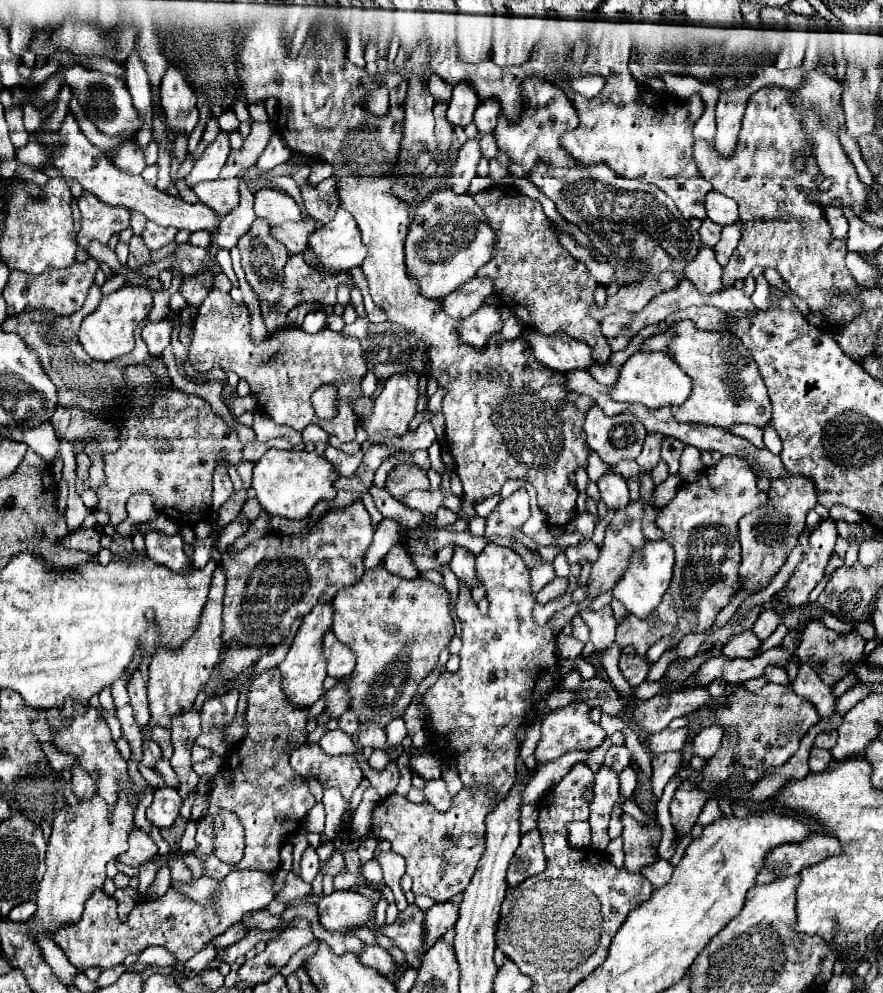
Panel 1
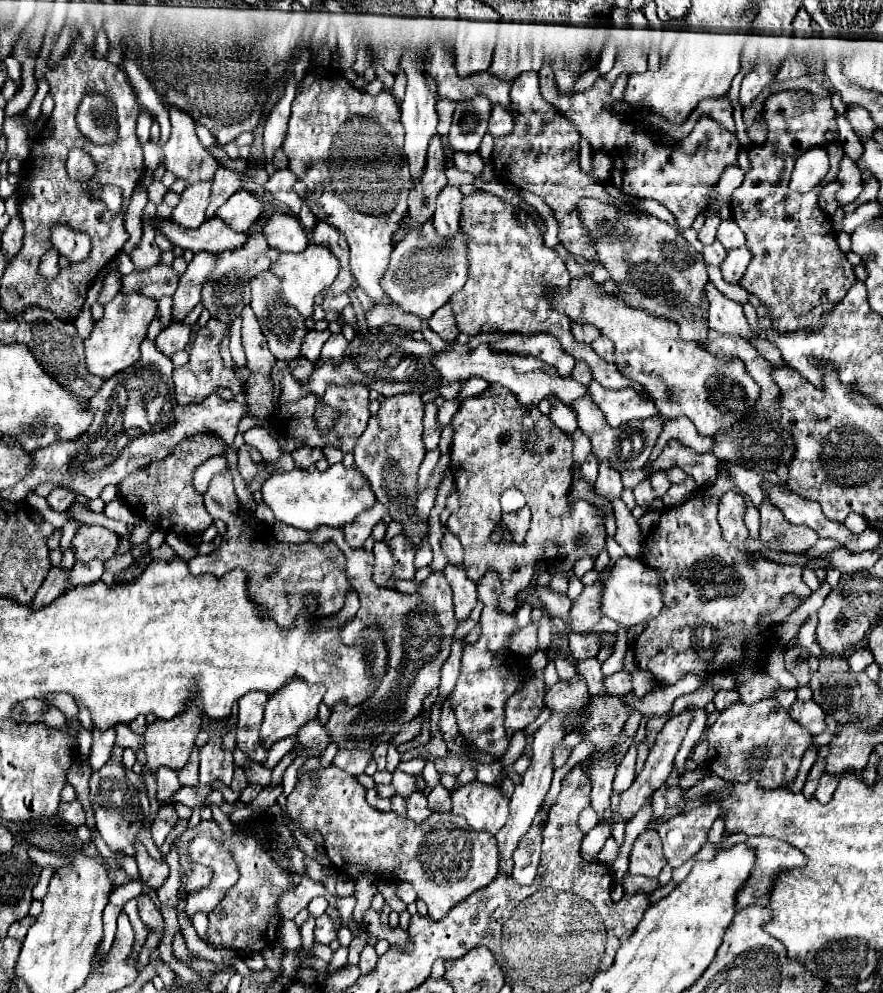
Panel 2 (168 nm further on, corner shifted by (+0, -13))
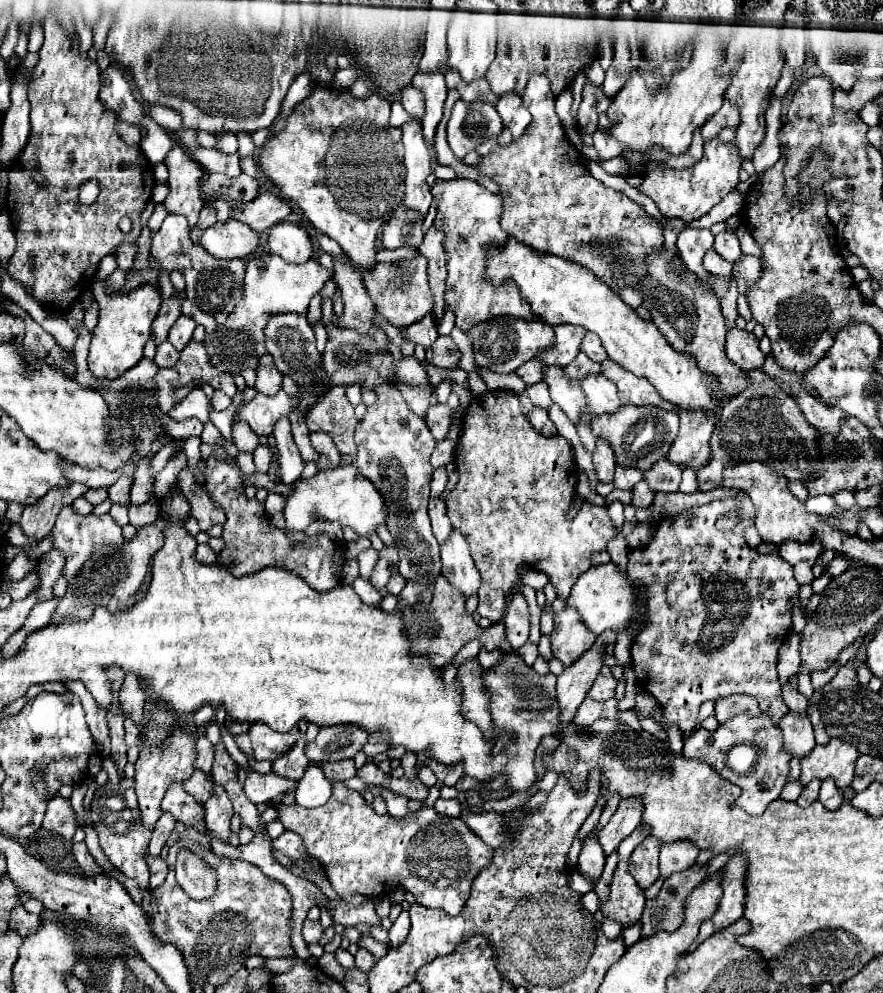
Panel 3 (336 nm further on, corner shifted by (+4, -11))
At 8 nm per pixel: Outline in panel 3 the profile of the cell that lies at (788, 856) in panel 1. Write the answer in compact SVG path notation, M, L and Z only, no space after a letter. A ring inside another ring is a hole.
M739 853L733 859L729 859L729 863L723 867L723 879L721 879L723 897L717 905L717 911L703 921L699 937L689 947L691 951L695 951L697 945L703 943L715 931L721 931L743 917L743 903L745 903L743 885L745 885L745 857L743 853Z

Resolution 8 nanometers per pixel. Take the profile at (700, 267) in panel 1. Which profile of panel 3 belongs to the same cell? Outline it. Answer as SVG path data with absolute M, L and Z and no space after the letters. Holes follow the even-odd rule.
M731 329L727 333L727 357L741 369L741 371L753 371L763 369L765 355L759 349L759 341L743 331L743 329Z

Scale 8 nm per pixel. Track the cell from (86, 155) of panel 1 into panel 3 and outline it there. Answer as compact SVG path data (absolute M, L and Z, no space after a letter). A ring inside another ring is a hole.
M233 219L225 225L215 223L205 229L201 237L201 247L205 247L217 259L245 259L255 253L261 245L259 233L249 229L249 225Z

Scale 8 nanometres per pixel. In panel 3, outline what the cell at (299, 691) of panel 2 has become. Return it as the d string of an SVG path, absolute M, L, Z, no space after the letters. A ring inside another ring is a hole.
M299 721L289 733L277 733L265 723L253 723L249 729L253 757L257 761L275 761L277 757L287 753L305 731L307 731L305 721Z

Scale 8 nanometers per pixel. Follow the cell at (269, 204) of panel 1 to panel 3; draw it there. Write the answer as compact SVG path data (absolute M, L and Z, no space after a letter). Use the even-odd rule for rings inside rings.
M283 221L269 231L269 249L289 263L305 263L311 259L313 243L303 227Z

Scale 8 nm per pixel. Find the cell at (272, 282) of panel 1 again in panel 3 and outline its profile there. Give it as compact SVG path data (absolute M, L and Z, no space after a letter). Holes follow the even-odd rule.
M285 313L285 315L273 315L269 317L269 325L265 327L265 337L267 337L267 351L271 353L275 367L279 369L281 375L291 377L299 391L303 393L303 399L299 403L299 409L305 413L309 411L321 397L319 395L311 395L309 389L315 385L329 385L331 379L327 377L327 373L323 371L323 363L321 363L321 353L315 347L315 337L313 337L313 329L307 323L307 315L293 315L293 313Z

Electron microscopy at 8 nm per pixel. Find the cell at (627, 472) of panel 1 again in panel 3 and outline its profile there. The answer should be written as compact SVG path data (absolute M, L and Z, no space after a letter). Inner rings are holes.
M617 465L613 485L615 485L617 489L627 489L627 491L629 491L629 489L633 489L633 485L635 485L637 481L641 481L641 479L643 479L643 471L639 471L639 469L627 471L627 467Z

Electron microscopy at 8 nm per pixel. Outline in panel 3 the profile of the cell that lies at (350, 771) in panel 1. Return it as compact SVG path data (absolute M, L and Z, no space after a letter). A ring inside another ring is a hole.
M333 783L333 795L323 807L305 809L299 805L277 805L277 813L285 829L301 835L309 857L323 865L325 875L339 897L351 897L353 891L379 897L401 885L401 889L415 895L419 905L445 909L449 915L457 915L469 897L475 875L489 865L489 857L493 857L493 849L487 847L459 817L441 817L431 807L423 807L397 819L391 815L377 815L359 791L347 789L343 783Z

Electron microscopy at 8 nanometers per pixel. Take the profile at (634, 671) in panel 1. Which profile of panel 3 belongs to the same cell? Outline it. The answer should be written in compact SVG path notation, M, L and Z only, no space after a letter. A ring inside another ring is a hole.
M599 675L593 683L593 687L589 689L587 697L595 699L595 701L607 701L615 695L615 687L617 687L617 681L613 677L605 677L605 675Z

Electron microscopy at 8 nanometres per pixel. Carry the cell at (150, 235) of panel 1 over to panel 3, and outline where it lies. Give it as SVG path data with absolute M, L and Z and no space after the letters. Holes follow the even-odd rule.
M123 243L123 245L119 245L119 249L113 251L113 255L117 259L117 267L121 271L129 271L133 267L133 259L135 259L135 245Z

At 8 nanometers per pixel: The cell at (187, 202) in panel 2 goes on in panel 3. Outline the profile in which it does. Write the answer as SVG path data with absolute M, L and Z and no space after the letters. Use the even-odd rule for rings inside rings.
M167 215L161 229L155 233L151 251L149 251L149 267L141 271L129 271L127 279L121 287L123 293L139 287L139 285L157 285L161 271L179 269L185 277L185 295L191 299L201 311L209 313L219 325L225 323L225 317L233 311L233 305L241 301L241 281L245 273L245 261L217 261L203 247L195 247L189 239L189 227L185 225L185 217Z

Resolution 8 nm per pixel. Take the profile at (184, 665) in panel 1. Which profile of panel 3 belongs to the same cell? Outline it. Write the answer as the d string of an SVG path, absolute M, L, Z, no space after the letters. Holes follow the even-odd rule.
M177 729L173 731L173 737L157 747L157 749L149 749L147 745L143 747L137 763L135 763L135 769L137 769L137 775L135 775L135 793L137 793L137 801L139 801L139 811L141 811L141 821L147 829L153 829L157 819L161 817L161 799L165 797L165 791L171 783L185 783L191 773L195 771L193 767L195 763L195 739L191 735L187 735L185 731Z

